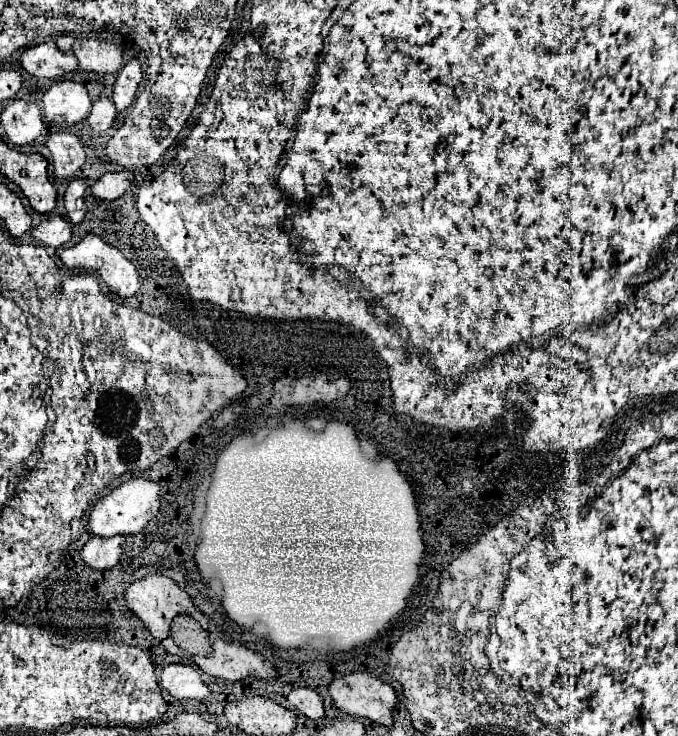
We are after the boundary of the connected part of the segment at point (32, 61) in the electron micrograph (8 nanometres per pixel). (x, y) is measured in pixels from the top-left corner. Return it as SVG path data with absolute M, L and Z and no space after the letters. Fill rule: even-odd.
M53 40L25 50L19 58L21 68L37 78L59 78L71 70L77 70L75 56L59 52Z

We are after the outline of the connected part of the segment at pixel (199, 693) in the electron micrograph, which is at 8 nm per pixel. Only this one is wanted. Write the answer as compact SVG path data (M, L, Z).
M167 664L161 674L161 686L177 700L207 698L215 684L203 682L203 672L193 664Z

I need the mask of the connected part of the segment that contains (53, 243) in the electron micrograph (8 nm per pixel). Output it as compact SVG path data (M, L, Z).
M51 214L31 230L31 236L43 246L59 248L71 240L71 224L63 216Z

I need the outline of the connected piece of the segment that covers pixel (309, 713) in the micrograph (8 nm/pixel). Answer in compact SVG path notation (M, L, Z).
M309 688L291 690L287 694L287 700L297 712L307 716L309 720L317 720L323 716L323 700L315 690L309 690Z

